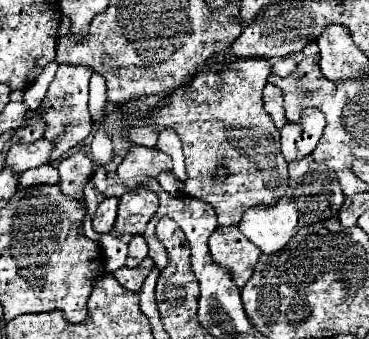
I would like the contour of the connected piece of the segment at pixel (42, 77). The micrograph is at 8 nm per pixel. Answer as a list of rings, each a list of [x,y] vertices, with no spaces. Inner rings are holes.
[[[51,62],[51,64],[43,70],[43,74],[39,74],[37,84],[29,86],[29,88],[23,92],[23,104],[25,104],[27,108],[35,110],[35,108],[39,106],[39,102],[43,100],[43,96],[45,96],[45,92],[47,92],[47,86],[49,86],[51,80],[55,78],[55,70],[57,70],[57,62]]]

